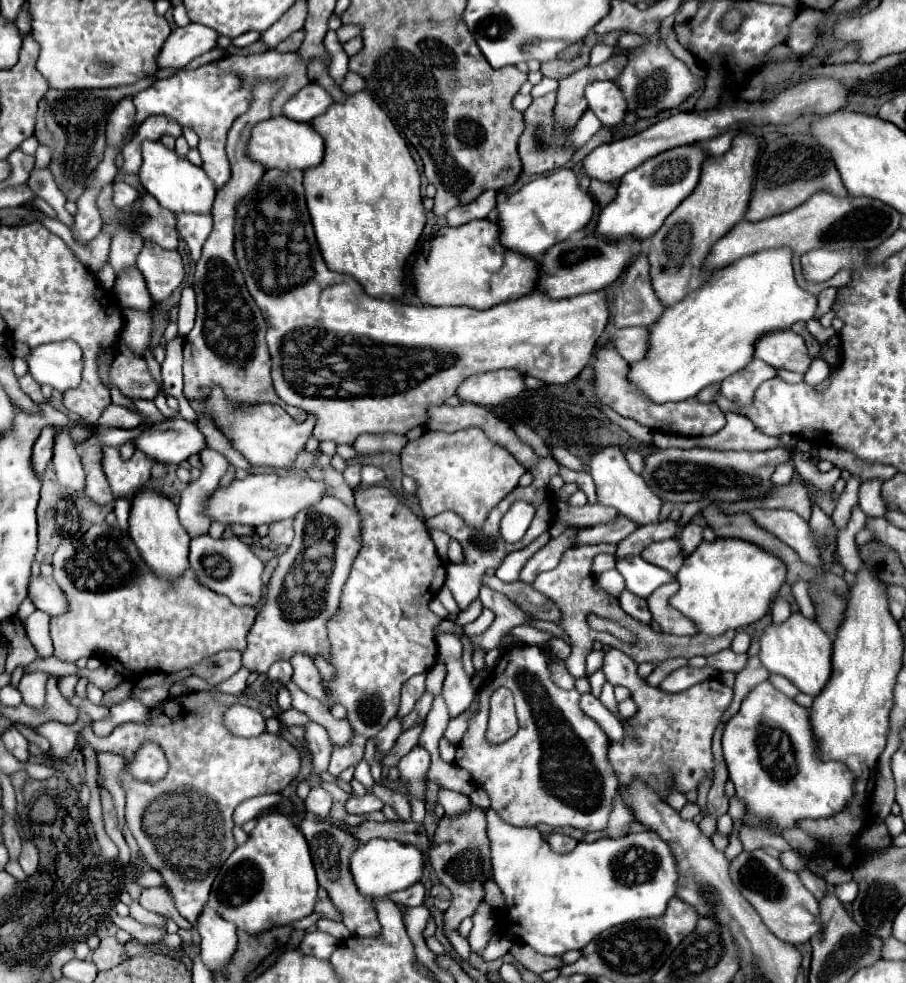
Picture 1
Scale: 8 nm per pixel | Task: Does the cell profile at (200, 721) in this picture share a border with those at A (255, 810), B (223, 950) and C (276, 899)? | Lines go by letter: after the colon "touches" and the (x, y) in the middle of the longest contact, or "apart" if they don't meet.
A: touches (248, 799)
B: touches (199, 913)
C: touches (217, 874)

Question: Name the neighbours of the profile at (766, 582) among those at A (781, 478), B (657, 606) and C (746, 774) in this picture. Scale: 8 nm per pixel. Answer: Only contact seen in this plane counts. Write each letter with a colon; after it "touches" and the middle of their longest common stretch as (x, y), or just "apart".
A: apart
B: touches (679, 610)
C: apart

